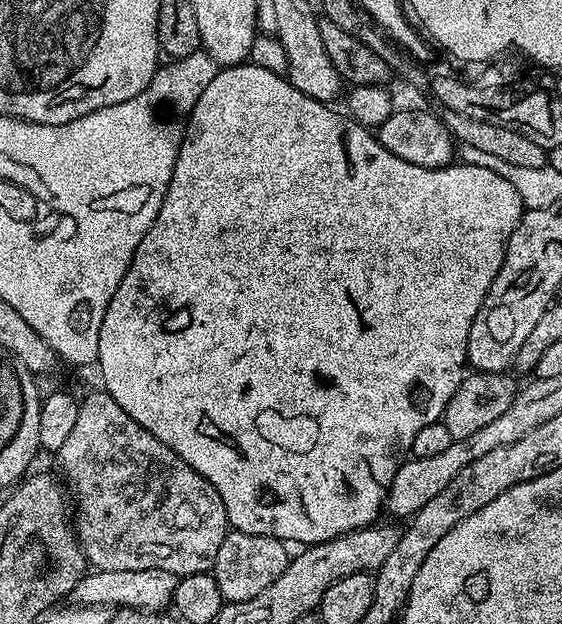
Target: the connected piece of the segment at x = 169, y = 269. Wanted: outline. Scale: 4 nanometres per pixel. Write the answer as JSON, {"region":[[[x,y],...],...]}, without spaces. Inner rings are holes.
{"region":[[[230,65],[221,68],[210,79],[210,87],[198,95],[198,103],[194,111],[188,117],[188,127],[184,130],[184,138],[180,144],[180,154],[176,160],[176,166],[172,172],[172,178],[168,184],[168,190],[164,196],[162,207],[158,215],[152,221],[152,226],[146,231],[142,243],[134,251],[134,259],[122,279],[118,283],[118,291],[114,291],[114,299],[110,299],[110,307],[106,307],[106,315],[102,319],[102,327],[98,335],[98,370],[104,376],[103,388],[154,439],[166,443],[170,451],[174,451],[202,479],[209,481],[218,491],[222,503],[228,512],[228,524],[235,532],[249,533],[250,535],[262,535],[273,537],[285,543],[297,541],[297,546],[307,547],[317,545],[323,541],[329,541],[335,537],[341,537],[347,533],[353,533],[356,529],[365,529],[373,524],[376,517],[385,508],[388,500],[388,488],[398,471],[398,467],[404,464],[406,458],[412,452],[414,435],[422,431],[430,423],[441,420],[444,408],[450,402],[451,396],[458,390],[466,376],[467,362],[467,337],[470,335],[470,327],[474,317],[482,307],[482,299],[486,299],[486,291],[490,291],[490,283],[494,283],[494,275],[498,275],[498,267],[502,267],[504,248],[508,246],[508,237],[514,231],[514,227],[520,222],[526,210],[514,183],[502,179],[502,175],[494,175],[494,171],[486,171],[486,167],[474,167],[463,163],[443,165],[440,169],[430,167],[418,167],[418,163],[406,163],[406,159],[398,159],[380,141],[379,136],[372,137],[365,126],[352,120],[343,112],[335,113],[331,104],[310,99],[310,95],[302,95],[298,87],[294,87],[288,81],[287,76],[275,73],[264,65]]]}

